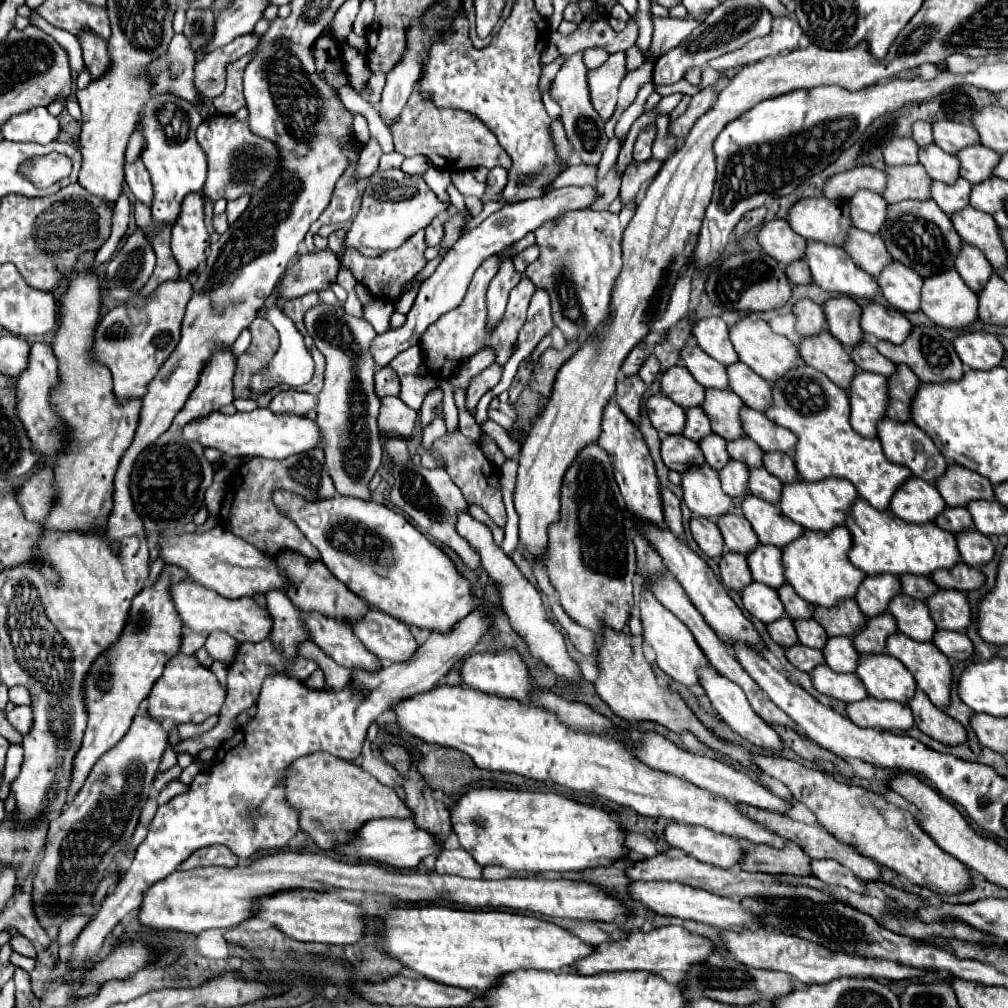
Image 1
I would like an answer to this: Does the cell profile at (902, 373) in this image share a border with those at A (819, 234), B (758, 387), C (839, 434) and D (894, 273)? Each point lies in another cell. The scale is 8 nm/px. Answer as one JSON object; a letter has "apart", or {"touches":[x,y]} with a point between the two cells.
{"A":"apart","B":"apart","C":"apart","D":"apart"}

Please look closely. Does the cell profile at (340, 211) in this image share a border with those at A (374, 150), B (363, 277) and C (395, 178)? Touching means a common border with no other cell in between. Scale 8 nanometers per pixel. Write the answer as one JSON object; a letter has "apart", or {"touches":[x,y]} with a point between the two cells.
{"A":{"touches":[354,171]},"B":"apart","C":{"touches":[356,208]}}

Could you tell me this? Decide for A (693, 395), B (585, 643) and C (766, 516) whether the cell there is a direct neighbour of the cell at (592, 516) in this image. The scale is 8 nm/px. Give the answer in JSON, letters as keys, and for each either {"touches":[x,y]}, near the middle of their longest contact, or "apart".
{"A":"apart","B":{"touches":[575,621]},"C":"apart"}

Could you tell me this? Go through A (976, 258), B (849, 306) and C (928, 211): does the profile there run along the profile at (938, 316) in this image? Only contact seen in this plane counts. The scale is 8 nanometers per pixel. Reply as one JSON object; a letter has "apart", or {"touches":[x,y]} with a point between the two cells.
{"A":{"touches":[964,281]},"B":"apart","C":{"touches":[938,273]}}

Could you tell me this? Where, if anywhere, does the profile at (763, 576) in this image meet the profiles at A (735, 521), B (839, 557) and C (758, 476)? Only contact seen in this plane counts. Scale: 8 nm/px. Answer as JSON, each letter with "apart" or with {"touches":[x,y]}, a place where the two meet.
{"A":{"touches":[752,548]},"B":{"touches":[782,566]},"C":"apart"}

